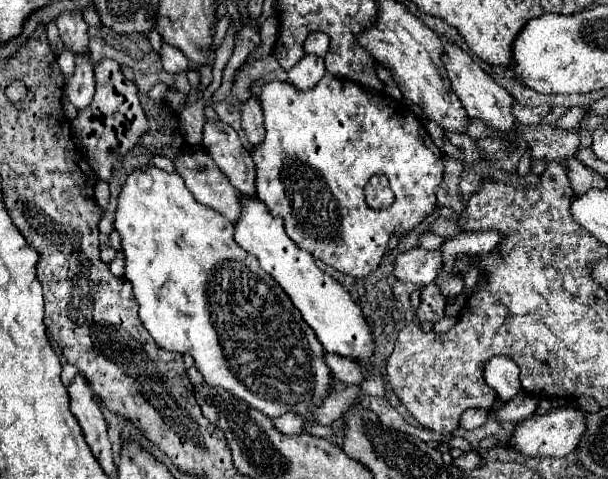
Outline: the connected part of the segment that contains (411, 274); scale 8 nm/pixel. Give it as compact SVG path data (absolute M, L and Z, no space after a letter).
M412 249L396 259L394 275L400 281L412 281L420 285L434 283L440 269L442 269L442 253L440 251L426 251L426 249Z

